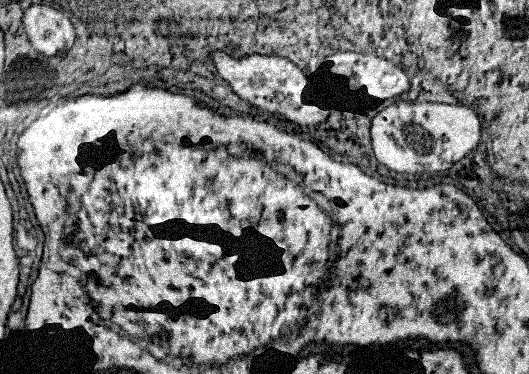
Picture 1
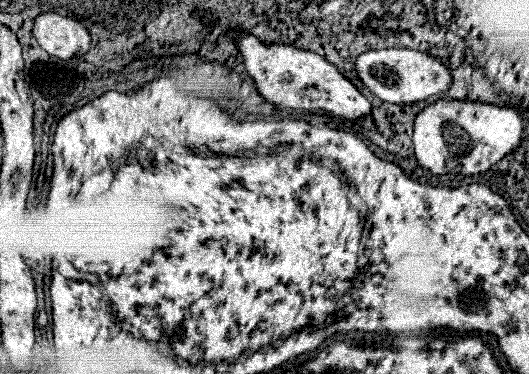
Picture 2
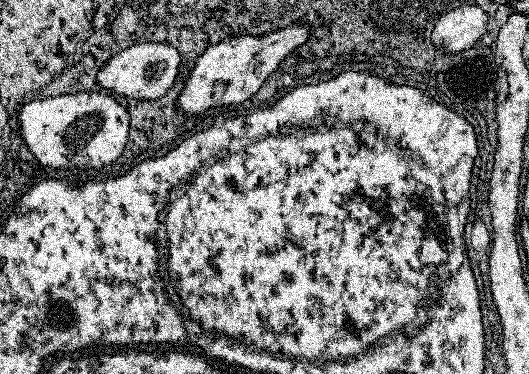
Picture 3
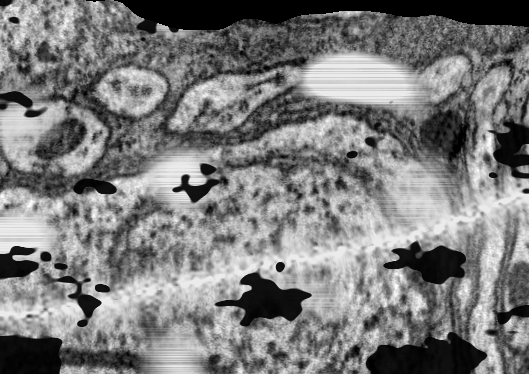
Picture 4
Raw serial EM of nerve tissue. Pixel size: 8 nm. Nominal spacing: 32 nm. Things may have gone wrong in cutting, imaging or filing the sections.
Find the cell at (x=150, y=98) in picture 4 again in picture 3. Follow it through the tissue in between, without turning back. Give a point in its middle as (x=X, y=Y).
(x=144, y=72)

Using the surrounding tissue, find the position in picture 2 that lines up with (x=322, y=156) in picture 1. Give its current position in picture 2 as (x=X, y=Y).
(x=366, y=153)

